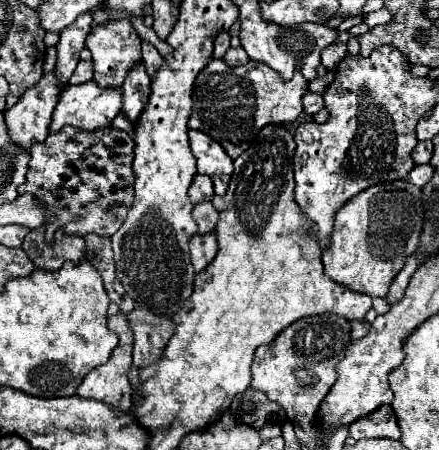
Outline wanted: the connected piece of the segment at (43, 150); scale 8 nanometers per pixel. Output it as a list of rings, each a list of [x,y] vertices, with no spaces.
[[[66,126],[60,132],[50,134],[44,142],[34,142],[30,148],[26,182],[18,188],[18,192],[34,194],[40,202],[46,204],[50,212],[54,212],[54,218],[46,222],[46,242],[54,240],[54,232],[58,228],[62,228],[66,234],[78,234],[78,236],[86,236],[88,232],[94,232],[98,236],[110,238],[114,232],[118,232],[134,200],[132,160],[134,160],[132,136],[112,126],[94,130],[94,132],[84,132],[74,126]]]

